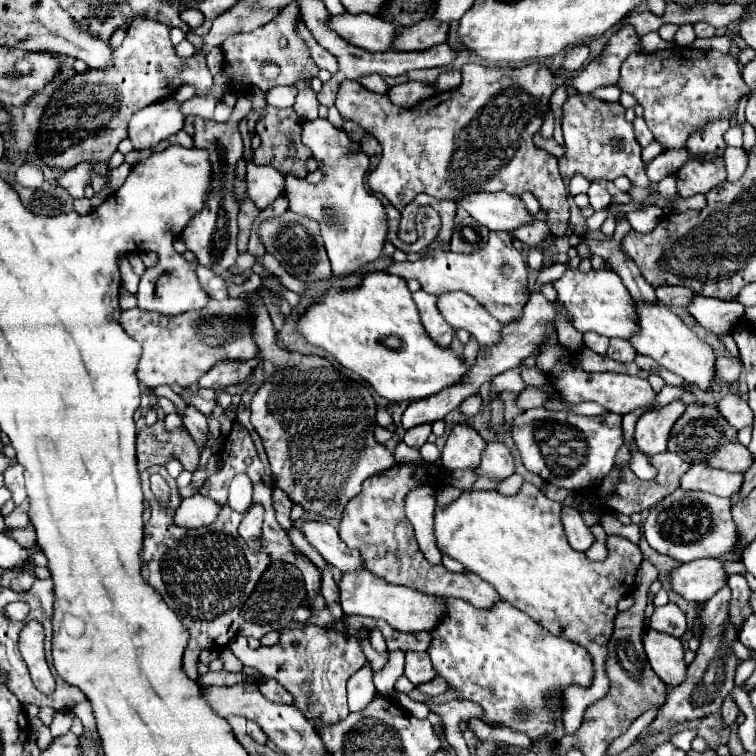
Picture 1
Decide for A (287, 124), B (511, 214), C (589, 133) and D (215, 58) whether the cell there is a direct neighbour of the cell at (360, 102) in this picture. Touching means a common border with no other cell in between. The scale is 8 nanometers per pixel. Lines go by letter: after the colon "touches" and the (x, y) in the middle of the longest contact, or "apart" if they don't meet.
A: apart
B: touches (488, 192)
C: touches (559, 168)
D: apart

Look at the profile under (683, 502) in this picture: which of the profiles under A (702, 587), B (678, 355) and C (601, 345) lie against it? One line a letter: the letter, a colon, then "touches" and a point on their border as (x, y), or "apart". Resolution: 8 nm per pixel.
A: touches (700, 558)
B: apart
C: apart

